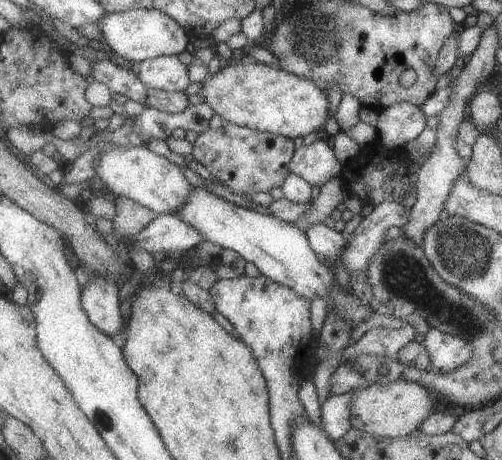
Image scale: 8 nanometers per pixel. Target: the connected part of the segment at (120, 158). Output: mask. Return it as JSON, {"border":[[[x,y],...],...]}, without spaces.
{"border":[[[117,145],[110,151],[105,150],[95,160],[95,170],[96,176],[115,197],[131,198],[137,204],[157,212],[158,215],[177,213],[177,210],[189,201],[189,196],[195,190],[177,164],[151,152],[146,145],[140,147]]]}

